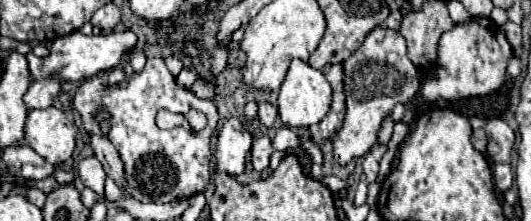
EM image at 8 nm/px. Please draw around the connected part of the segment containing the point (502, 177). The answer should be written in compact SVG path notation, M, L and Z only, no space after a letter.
M496 163L494 165L494 183L498 187L498 191L504 191L504 189L510 189L512 187L512 169L508 163Z

